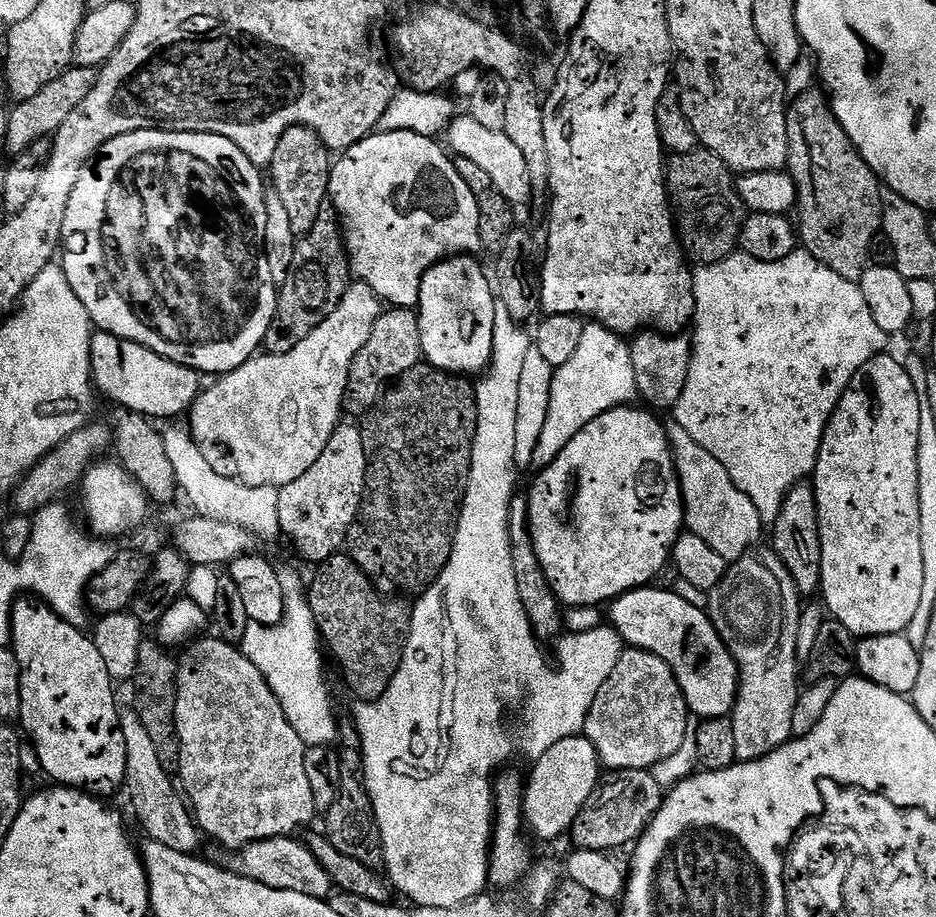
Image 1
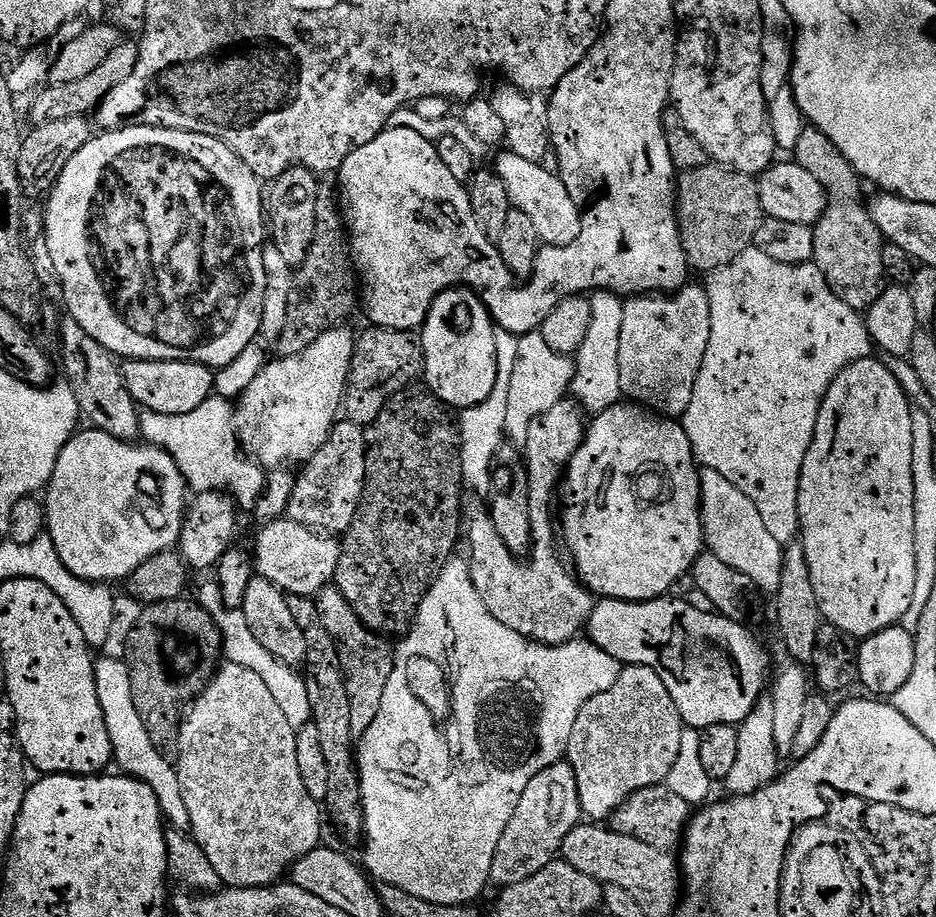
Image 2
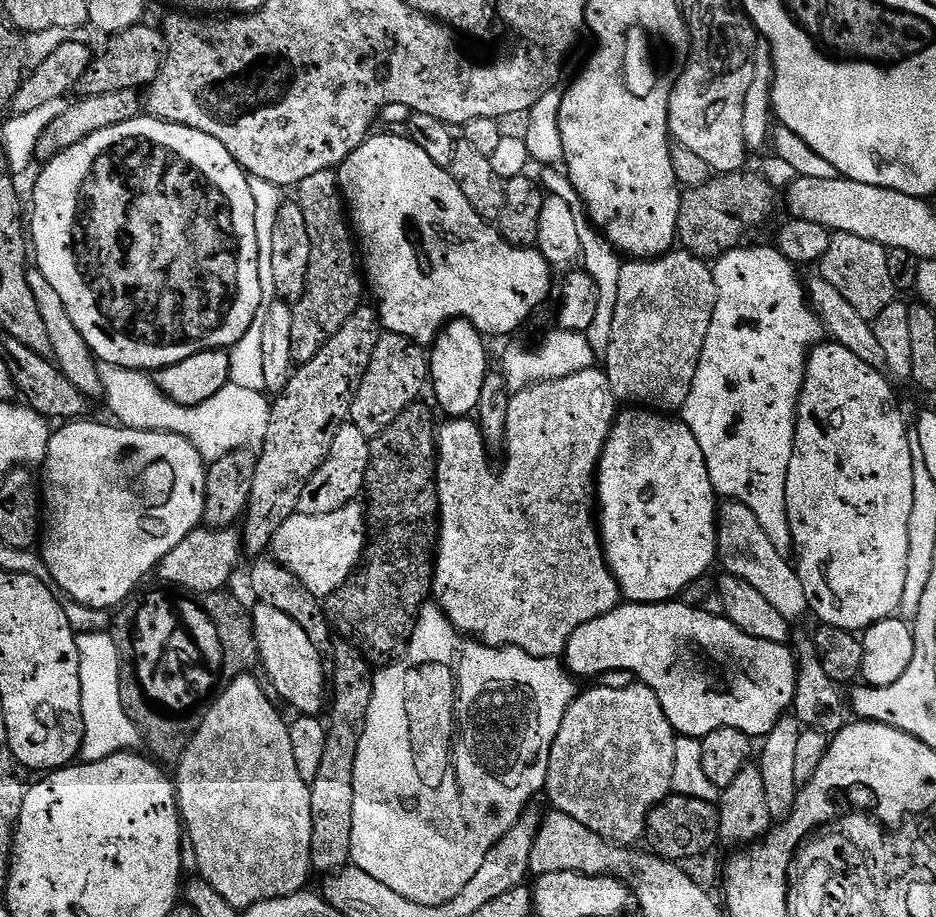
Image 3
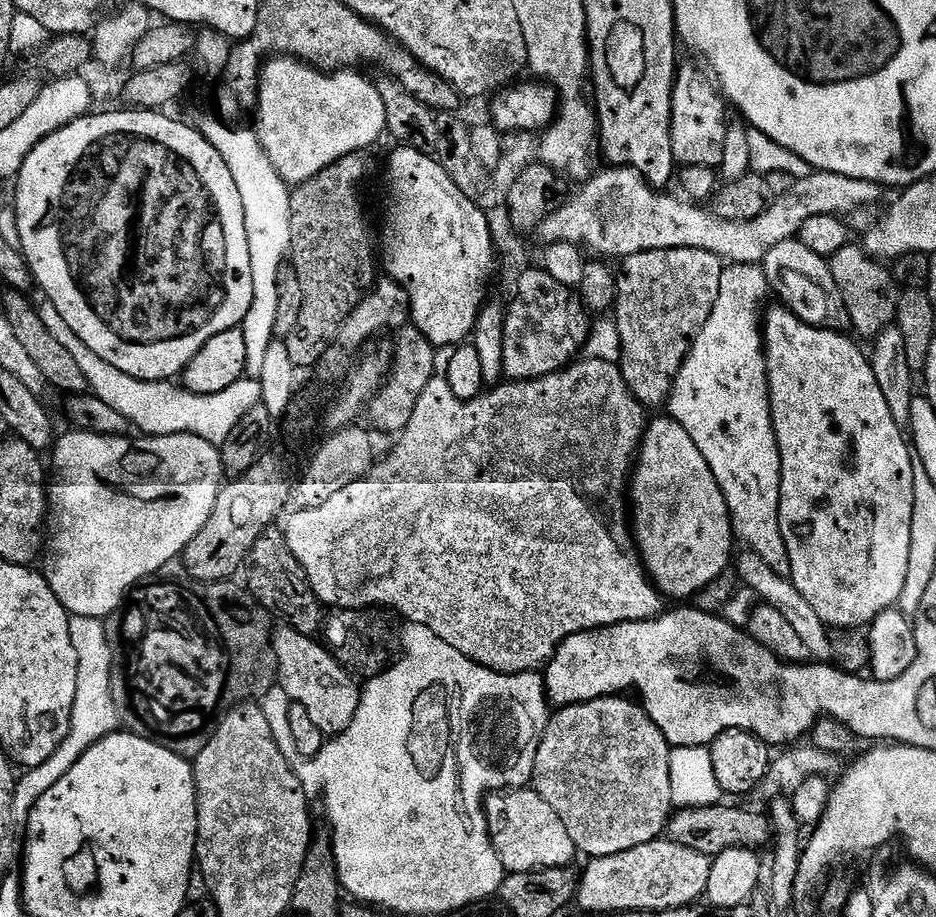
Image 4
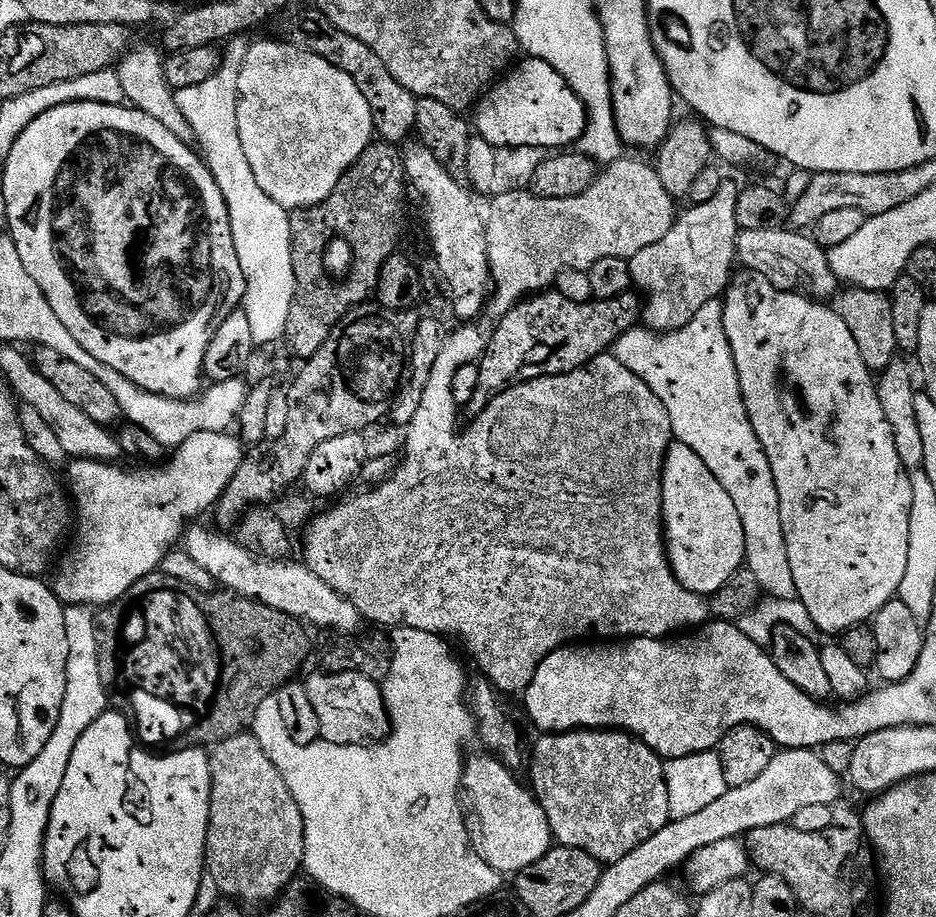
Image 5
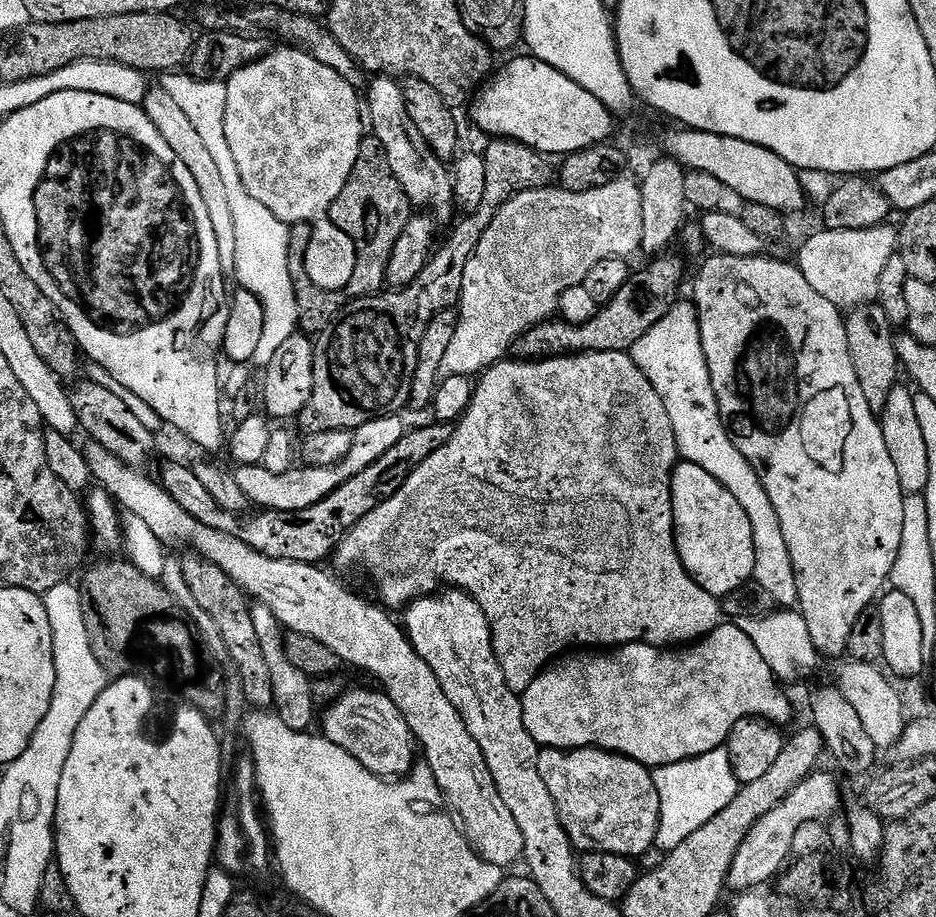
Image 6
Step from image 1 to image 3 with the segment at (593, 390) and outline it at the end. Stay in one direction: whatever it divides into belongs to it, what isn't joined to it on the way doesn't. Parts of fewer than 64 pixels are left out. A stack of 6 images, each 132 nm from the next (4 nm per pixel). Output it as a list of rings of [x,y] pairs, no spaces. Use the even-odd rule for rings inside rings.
[[[544,166],[539,171],[538,183],[540,187],[547,190],[551,195],[565,200],[570,206],[570,210],[574,210],[576,215],[578,238],[582,241],[582,268],[583,271],[590,274],[590,278],[594,278],[594,282],[600,291],[598,314],[594,317],[594,322],[590,322],[586,335],[592,349],[598,354],[603,354],[608,351],[612,341],[612,331],[614,330],[614,308],[618,306],[618,274],[622,263],[621,253],[612,247],[612,243],[604,237],[604,233],[589,220],[584,202],[580,199],[578,190],[574,190],[567,171],[556,166]]]

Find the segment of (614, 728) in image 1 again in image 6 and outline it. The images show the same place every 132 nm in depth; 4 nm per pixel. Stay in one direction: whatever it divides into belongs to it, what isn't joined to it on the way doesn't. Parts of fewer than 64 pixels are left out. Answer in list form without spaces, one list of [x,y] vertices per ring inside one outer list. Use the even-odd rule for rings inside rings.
[[[546,748],[538,758],[538,774],[542,774],[542,782],[546,782],[550,798],[554,798],[558,818],[577,851],[640,858],[644,852],[653,849],[660,825],[660,803],[658,786],[654,786],[654,778],[645,764],[619,756],[617,752],[604,752],[600,748]]]

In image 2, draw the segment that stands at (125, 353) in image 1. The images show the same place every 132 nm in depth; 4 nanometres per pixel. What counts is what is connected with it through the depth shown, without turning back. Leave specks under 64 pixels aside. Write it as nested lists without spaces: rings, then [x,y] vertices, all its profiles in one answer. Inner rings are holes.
[[[124,360],[124,381],[141,409],[158,414],[190,414],[214,392],[214,372],[191,360]]]

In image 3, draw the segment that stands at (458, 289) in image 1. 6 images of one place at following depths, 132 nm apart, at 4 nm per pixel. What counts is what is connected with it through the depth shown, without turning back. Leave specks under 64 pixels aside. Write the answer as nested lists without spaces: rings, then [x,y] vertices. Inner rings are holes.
[[[452,320],[436,336],[435,344],[430,348],[430,388],[436,391],[436,400],[448,418],[468,418],[478,406],[478,398],[482,398],[482,382],[486,382],[486,374],[490,370],[488,364],[488,348],[485,337],[469,320]]]

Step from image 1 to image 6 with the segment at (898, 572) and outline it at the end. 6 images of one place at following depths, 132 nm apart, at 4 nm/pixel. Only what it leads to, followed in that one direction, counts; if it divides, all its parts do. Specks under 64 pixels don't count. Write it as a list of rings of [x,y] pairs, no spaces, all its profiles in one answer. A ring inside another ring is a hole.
[[[712,254],[696,276],[694,303],[700,323],[702,350],[710,366],[710,382],[714,382],[714,394],[718,398],[722,422],[728,428],[734,446],[742,450],[746,462],[754,466],[762,486],[766,486],[766,494],[770,494],[770,502],[774,502],[774,510],[778,514],[778,523],[782,525],[786,547],[790,549],[790,562],[794,562],[794,578],[798,578],[798,611],[806,620],[810,639],[819,655],[824,658],[840,655],[843,657],[848,650],[850,630],[854,622],[858,622],[860,615],[877,603],[878,597],[889,583],[894,570],[894,558],[898,558],[898,546],[902,546],[905,497],[902,486],[898,486],[898,473],[890,458],[890,450],[886,450],[886,438],[882,438],[882,426],[877,413],[870,410],[870,402],[866,402],[862,394],[862,385],[858,383],[858,374],[854,374],[854,362],[850,362],[845,317],[841,309],[834,306],[834,302],[822,298],[822,294],[818,294],[818,290],[814,290],[814,286],[806,282],[795,263],[786,264],[782,260],[771,260],[768,254],[746,258]]]

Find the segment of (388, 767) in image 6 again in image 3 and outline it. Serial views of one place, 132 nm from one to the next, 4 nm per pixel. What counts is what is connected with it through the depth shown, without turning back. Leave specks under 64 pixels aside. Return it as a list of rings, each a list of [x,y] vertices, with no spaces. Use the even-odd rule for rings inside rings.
[[[263,602],[251,609],[252,629],[256,639],[256,651],[259,663],[264,664],[264,672],[268,675],[267,683],[272,683],[271,691],[281,696],[297,713],[319,717],[326,708],[326,660],[321,652],[310,642],[310,637],[290,614],[282,614],[274,606]]]

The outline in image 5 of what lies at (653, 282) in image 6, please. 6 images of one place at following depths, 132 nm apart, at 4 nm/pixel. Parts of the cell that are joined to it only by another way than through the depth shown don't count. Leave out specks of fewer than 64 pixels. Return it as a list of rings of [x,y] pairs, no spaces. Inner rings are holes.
[[[555,290],[537,292],[536,295],[521,300],[505,316],[495,321],[496,329],[487,337],[484,354],[478,361],[478,390],[474,390],[474,398],[470,398],[470,402],[463,405],[463,419],[465,416],[465,421],[477,420],[489,402],[506,390],[517,388],[519,384],[547,376],[561,376],[586,366],[594,358],[605,355],[615,345],[616,340],[622,338],[622,334],[637,327],[641,320],[642,300],[632,290],[622,293],[619,300],[593,298],[586,302],[570,302],[570,298],[562,298],[562,294]]]

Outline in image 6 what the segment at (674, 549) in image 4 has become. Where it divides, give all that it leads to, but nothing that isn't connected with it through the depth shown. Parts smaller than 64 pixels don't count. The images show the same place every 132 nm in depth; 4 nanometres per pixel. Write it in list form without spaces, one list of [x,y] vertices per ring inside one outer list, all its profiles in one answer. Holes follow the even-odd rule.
[[[677,463],[672,475],[672,513],[676,527],[676,549],[686,570],[702,590],[706,590],[711,596],[723,598],[752,580],[754,530],[750,530],[750,518],[746,518],[746,510],[742,510],[741,504],[734,499],[734,494],[730,494],[730,490],[726,490],[726,486],[718,482],[718,478],[706,474],[702,466]]]

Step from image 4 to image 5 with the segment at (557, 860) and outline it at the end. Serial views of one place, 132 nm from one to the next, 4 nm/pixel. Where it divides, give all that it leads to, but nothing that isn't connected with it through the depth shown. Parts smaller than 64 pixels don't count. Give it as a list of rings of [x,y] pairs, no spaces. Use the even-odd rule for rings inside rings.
[[[484,754],[488,756],[472,756],[469,755],[467,759],[464,761],[464,783],[462,785],[462,800],[466,805],[467,815],[470,817],[468,820],[468,832],[469,832],[469,840],[472,843],[472,848],[478,854],[483,861],[487,862],[488,865],[494,871],[498,872],[502,876],[514,876],[518,872],[526,869],[526,867],[540,861],[547,853],[549,853],[550,849],[554,844],[554,837],[552,835],[552,827],[550,826],[550,822],[546,818],[546,810],[542,810],[542,806],[536,801],[535,795],[527,787],[524,788],[522,785],[516,781],[517,773],[513,771],[513,769],[509,768],[507,764],[504,763],[503,760],[497,758],[492,754]]]

